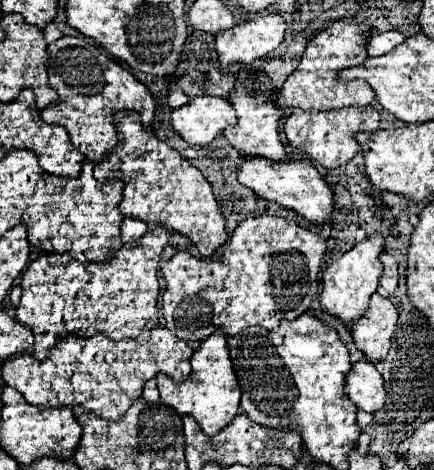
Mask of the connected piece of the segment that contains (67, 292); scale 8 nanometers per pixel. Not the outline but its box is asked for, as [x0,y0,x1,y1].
[16,226,170,360]

